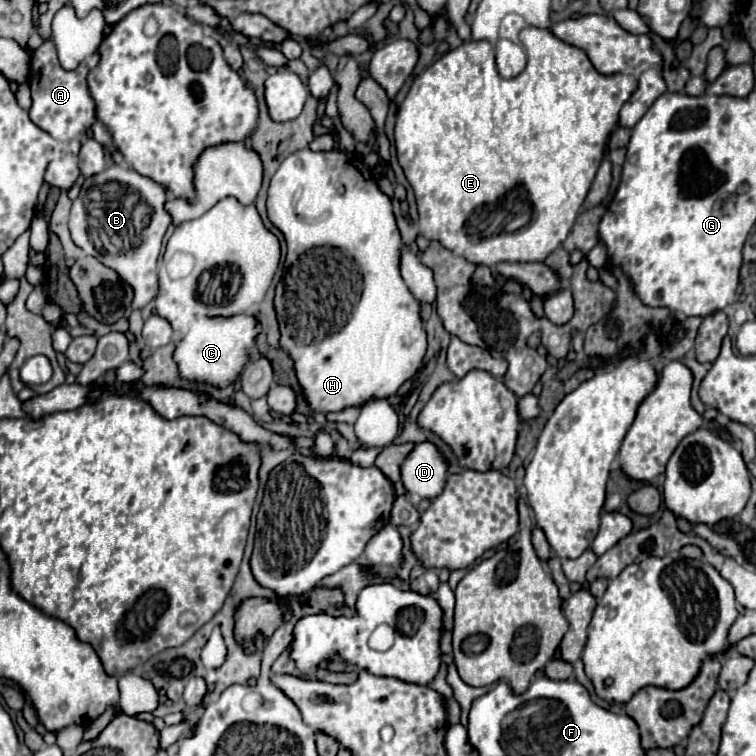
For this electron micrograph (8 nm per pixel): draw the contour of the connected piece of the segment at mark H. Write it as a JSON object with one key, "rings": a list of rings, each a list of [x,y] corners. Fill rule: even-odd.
{"rings":[[[309,148],[297,150],[289,158],[283,160],[279,170],[271,178],[269,198],[267,198],[267,216],[273,222],[273,226],[277,226],[283,232],[285,242],[287,242],[287,258],[285,258],[287,276],[285,276],[285,282],[277,284],[275,300],[273,300],[275,312],[277,312],[277,322],[279,322],[279,332],[281,332],[279,344],[289,352],[289,356],[295,362],[295,374],[297,374],[297,380],[303,390],[303,398],[309,404],[309,408],[313,412],[329,414],[329,412],[341,412],[351,406],[361,408],[369,400],[389,398],[393,394],[397,394],[399,388],[417,374],[417,370],[423,362],[425,350],[427,350],[427,334],[425,334],[423,320],[419,316],[421,304],[419,304],[419,300],[415,300],[415,296],[411,294],[411,290],[407,288],[407,284],[399,272],[401,234],[395,224],[391,200],[389,200],[389,196],[385,196],[379,190],[373,174],[371,174],[371,168],[363,162],[361,156],[347,154],[341,150],[329,150],[329,152],[311,152]]]}

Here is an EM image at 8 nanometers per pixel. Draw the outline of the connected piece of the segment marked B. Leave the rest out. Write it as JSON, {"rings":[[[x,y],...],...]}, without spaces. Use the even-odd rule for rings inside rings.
{"rings":[[[113,164],[105,168],[99,176],[85,178],[79,198],[73,202],[71,218],[69,218],[69,230],[73,236],[73,242],[89,256],[95,256],[101,264],[113,268],[121,280],[131,284],[135,296],[133,296],[133,310],[141,310],[157,296],[157,260],[163,244],[163,236],[171,224],[171,216],[165,212],[163,204],[167,200],[167,194],[161,184],[153,182],[147,176],[141,176],[133,168]]]}

